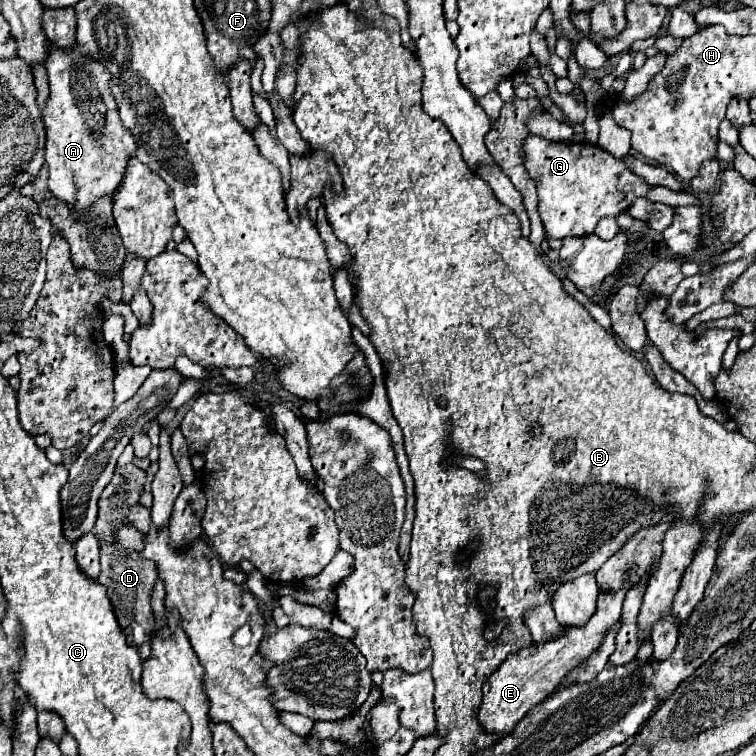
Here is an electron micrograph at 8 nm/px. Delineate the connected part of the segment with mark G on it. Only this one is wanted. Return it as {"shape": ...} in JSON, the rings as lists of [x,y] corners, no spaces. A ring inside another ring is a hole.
{"shape":[[[528,135],[522,141],[522,163],[536,183],[538,213],[548,241],[590,235],[602,217],[616,217],[650,189],[620,159],[586,141],[548,141],[540,135]]]}

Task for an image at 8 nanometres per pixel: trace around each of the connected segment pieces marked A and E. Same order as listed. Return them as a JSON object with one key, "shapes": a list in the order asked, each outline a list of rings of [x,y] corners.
{"shapes":[[[[50,47],[50,57],[46,59],[46,71],[50,81],[50,97],[42,111],[42,119],[46,125],[46,165],[48,165],[48,189],[58,199],[66,201],[70,205],[70,211],[74,217],[80,217],[90,205],[102,197],[114,199],[130,159],[136,155],[136,141],[134,137],[122,127],[118,119],[116,101],[110,95],[108,81],[110,73],[102,69],[96,61],[90,61],[88,57],[82,57],[78,49],[74,47],[70,53],[62,53],[58,47]]],[[[626,587],[618,593],[600,593],[598,597],[598,609],[592,617],[592,621],[586,623],[586,627],[576,629],[564,629],[562,637],[556,641],[544,641],[534,643],[530,649],[520,649],[518,653],[512,653],[506,657],[506,661],[500,665],[498,671],[492,673],[492,677],[484,685],[484,697],[480,705],[478,719],[482,721],[482,727],[490,733],[508,735],[516,723],[540,701],[544,701],[546,695],[554,693],[562,677],[576,667],[576,663],[584,661],[602,641],[604,631],[614,625],[614,621],[620,619],[622,613],[622,601],[626,595]]]]}

